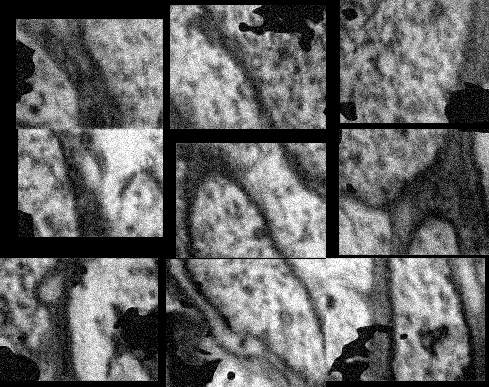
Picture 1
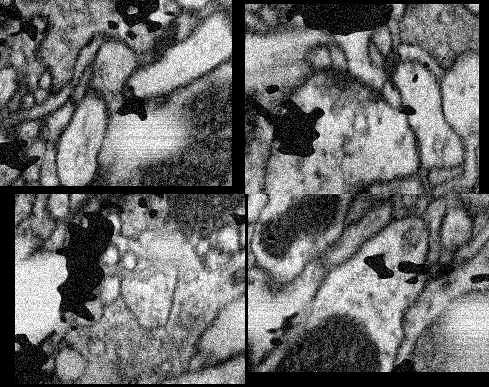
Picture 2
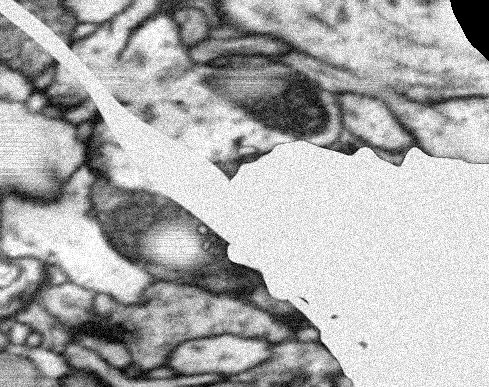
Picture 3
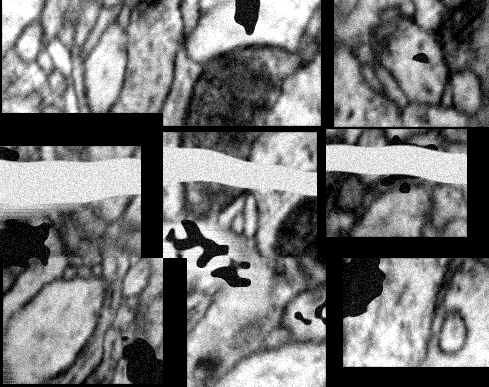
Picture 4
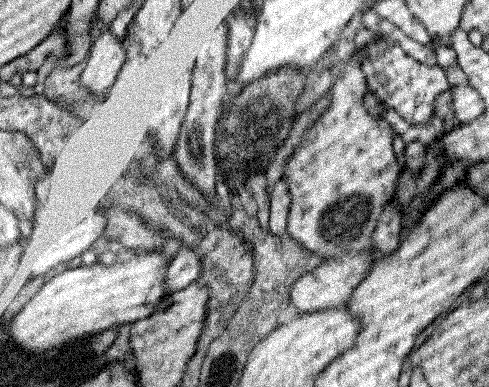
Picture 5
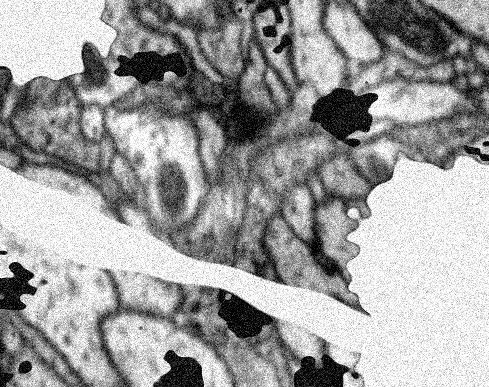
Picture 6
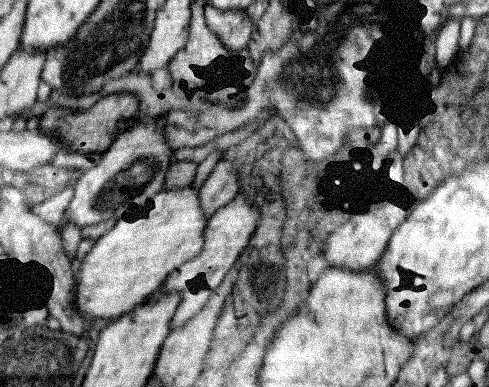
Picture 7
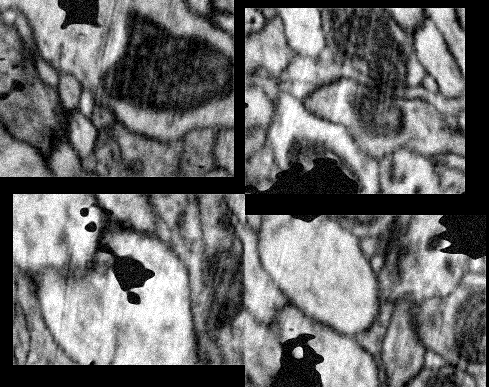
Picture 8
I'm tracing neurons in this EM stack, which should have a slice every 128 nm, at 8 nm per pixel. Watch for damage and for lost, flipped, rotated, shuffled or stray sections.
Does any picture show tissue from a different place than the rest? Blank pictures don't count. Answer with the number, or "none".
1

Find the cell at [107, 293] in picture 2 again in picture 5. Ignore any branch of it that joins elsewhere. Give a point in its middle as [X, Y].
[186, 270]

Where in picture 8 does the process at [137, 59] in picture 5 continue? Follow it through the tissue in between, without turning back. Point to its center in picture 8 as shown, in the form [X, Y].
[268, 48]

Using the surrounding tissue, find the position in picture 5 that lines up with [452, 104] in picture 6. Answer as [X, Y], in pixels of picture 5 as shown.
[24, 103]

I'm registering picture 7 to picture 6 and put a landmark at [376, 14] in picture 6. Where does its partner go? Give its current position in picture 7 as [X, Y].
[129, 35]

